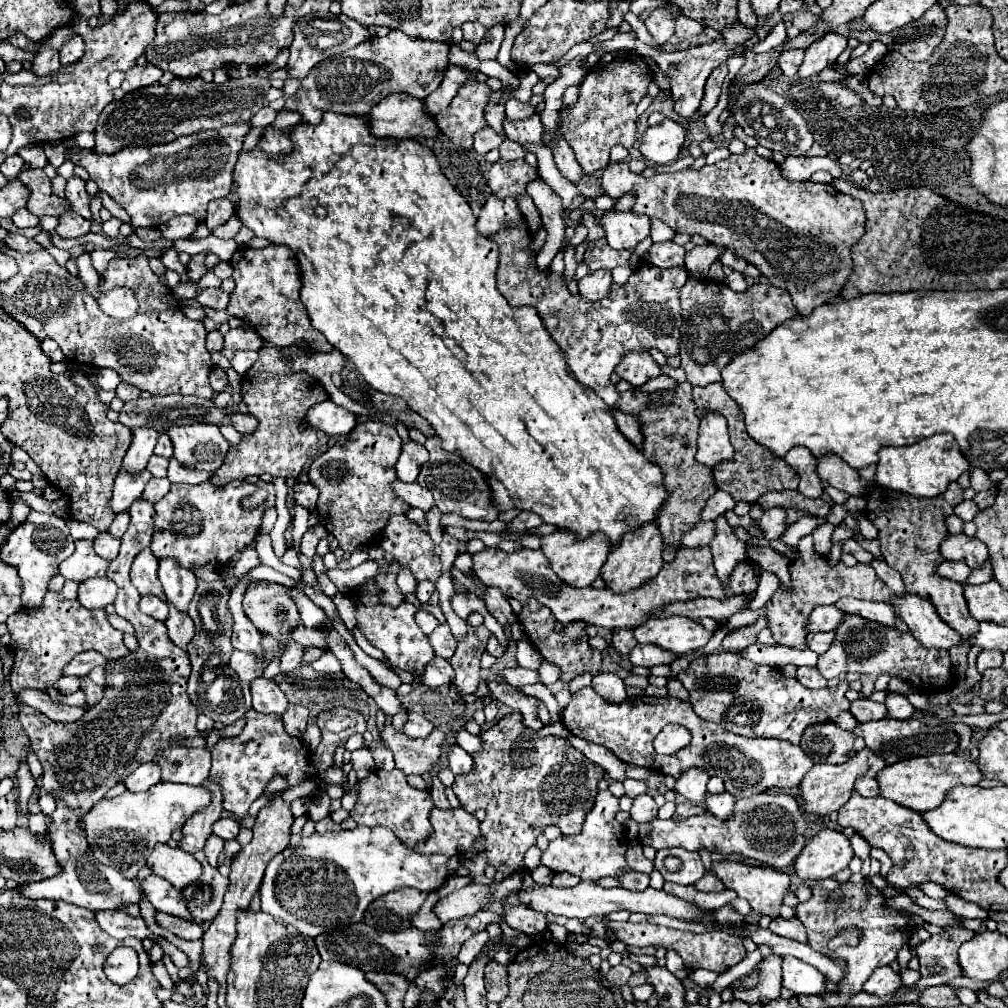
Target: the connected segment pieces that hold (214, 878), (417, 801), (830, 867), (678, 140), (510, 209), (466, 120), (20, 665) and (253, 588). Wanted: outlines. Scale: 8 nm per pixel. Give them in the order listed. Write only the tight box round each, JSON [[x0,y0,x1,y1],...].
[[182,851,228,923],[350,769,434,849],[794,829,854,879],[640,117,686,165],[476,195,528,237],[434,81,494,149],[6,591,130,705],[244,581,302,643]]

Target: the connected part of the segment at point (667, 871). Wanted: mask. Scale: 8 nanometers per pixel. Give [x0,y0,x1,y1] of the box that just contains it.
[654,849,704,885]

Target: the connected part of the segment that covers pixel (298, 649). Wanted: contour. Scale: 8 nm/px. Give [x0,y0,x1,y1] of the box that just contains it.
[280,641,304,673]

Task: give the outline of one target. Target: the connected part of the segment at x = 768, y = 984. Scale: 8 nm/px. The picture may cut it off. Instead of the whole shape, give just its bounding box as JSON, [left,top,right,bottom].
[732,955,782,1003]

